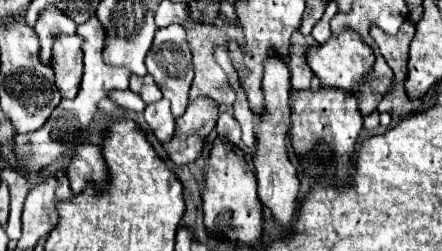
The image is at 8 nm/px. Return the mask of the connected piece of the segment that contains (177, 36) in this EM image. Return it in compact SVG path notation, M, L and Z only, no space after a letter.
M169 25L165 29L157 29L153 47L149 51L149 57L145 57L145 65L149 75L155 79L157 87L161 89L163 97L171 101L171 111L175 117L181 117L189 103L189 87L193 81L193 63L191 63L191 51L187 45L185 29L181 25Z

